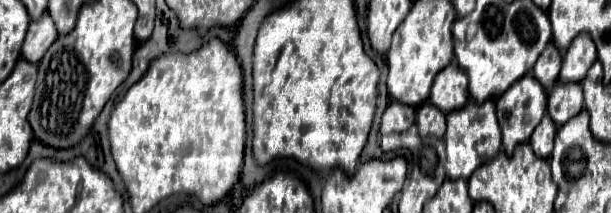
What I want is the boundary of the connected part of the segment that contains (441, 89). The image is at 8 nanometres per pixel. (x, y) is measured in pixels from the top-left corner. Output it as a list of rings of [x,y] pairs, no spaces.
[[[455,63],[447,65],[439,77],[435,77],[435,85],[431,87],[429,101],[439,107],[443,113],[463,107],[469,101],[467,93],[467,75]]]

